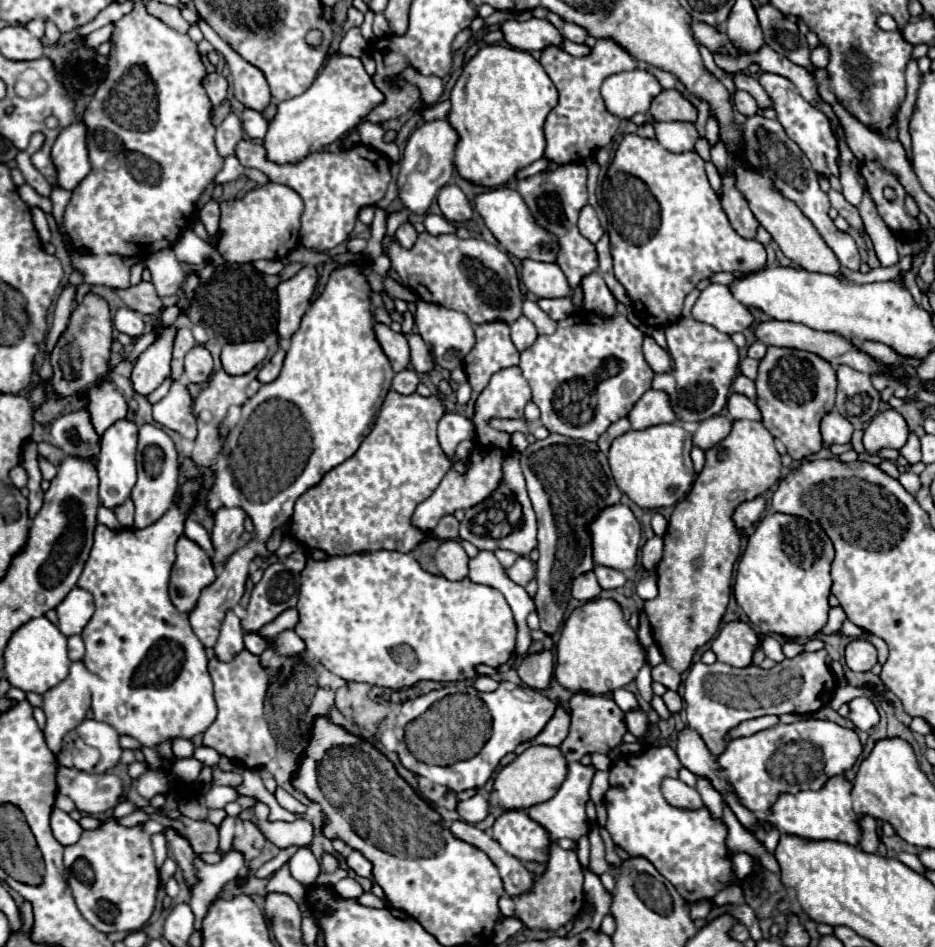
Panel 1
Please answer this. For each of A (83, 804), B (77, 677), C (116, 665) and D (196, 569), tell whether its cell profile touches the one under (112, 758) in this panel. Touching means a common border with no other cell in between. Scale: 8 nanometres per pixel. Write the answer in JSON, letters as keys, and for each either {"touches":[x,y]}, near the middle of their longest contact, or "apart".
{"A":{"touches":[100,772]},"B":{"touches":[67,733]},"C":{"touches":[108,725]},"D":"apart"}

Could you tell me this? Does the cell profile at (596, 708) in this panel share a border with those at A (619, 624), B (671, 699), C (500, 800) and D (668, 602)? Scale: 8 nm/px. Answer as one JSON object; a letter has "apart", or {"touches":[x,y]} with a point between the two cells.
{"A":{"touches":[589,693]},"B":"apart","C":{"touches":[563,755]},"D":"apart"}

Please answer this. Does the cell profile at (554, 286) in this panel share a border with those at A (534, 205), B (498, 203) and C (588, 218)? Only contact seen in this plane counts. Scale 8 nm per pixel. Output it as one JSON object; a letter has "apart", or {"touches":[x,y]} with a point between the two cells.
{"A":{"touches":[564,275]},"B":{"touches":[538,260]},"C":"apart"}

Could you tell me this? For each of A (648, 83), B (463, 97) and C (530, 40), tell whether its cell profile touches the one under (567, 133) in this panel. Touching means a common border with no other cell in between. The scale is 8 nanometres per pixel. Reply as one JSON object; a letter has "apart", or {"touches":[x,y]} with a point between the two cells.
{"A":{"touches":[602,96]},"B":{"touches":[552,108]},"C":{"touches":[552,45]}}

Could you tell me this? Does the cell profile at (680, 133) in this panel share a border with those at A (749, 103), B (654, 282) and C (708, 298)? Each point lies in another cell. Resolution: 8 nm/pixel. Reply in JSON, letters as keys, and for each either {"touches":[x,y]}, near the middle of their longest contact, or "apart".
{"A":"apart","B":{"touches":[668,149]},"C":"apart"}

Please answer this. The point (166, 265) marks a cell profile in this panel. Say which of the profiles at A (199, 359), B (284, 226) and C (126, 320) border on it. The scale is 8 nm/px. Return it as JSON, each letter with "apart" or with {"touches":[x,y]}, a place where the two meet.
{"A":"apart","B":"apart","C":"apart"}

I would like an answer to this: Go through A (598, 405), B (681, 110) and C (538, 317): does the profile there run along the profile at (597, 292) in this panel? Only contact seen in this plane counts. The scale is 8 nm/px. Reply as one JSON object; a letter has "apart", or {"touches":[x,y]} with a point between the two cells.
{"A":{"touches":[598,314]},"B":"apart","C":"apart"}

